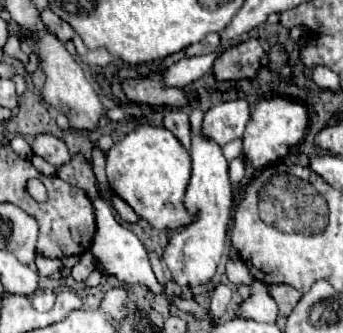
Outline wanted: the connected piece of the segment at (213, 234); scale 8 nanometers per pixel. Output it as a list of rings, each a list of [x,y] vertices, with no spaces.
[[[193,136],[191,164],[191,182],[187,186],[183,204],[193,222],[183,226],[181,230],[175,230],[163,250],[163,260],[173,276],[173,282],[181,288],[195,288],[207,284],[215,276],[219,260],[225,252],[227,224],[233,206],[233,186],[227,174],[227,160],[223,158],[221,148],[213,140],[205,136]]]

